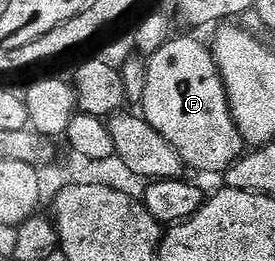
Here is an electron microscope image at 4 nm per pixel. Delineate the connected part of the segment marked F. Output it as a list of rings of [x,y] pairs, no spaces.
[[[171,37],[170,41],[160,48],[146,62],[148,84],[144,84],[144,96],[140,103],[141,117],[146,119],[164,140],[172,146],[180,156],[183,167],[203,170],[206,174],[225,172],[244,154],[244,143],[238,125],[230,111],[230,102],[226,98],[226,89],[222,77],[218,74],[218,65],[214,59],[211,47],[194,38]]]

